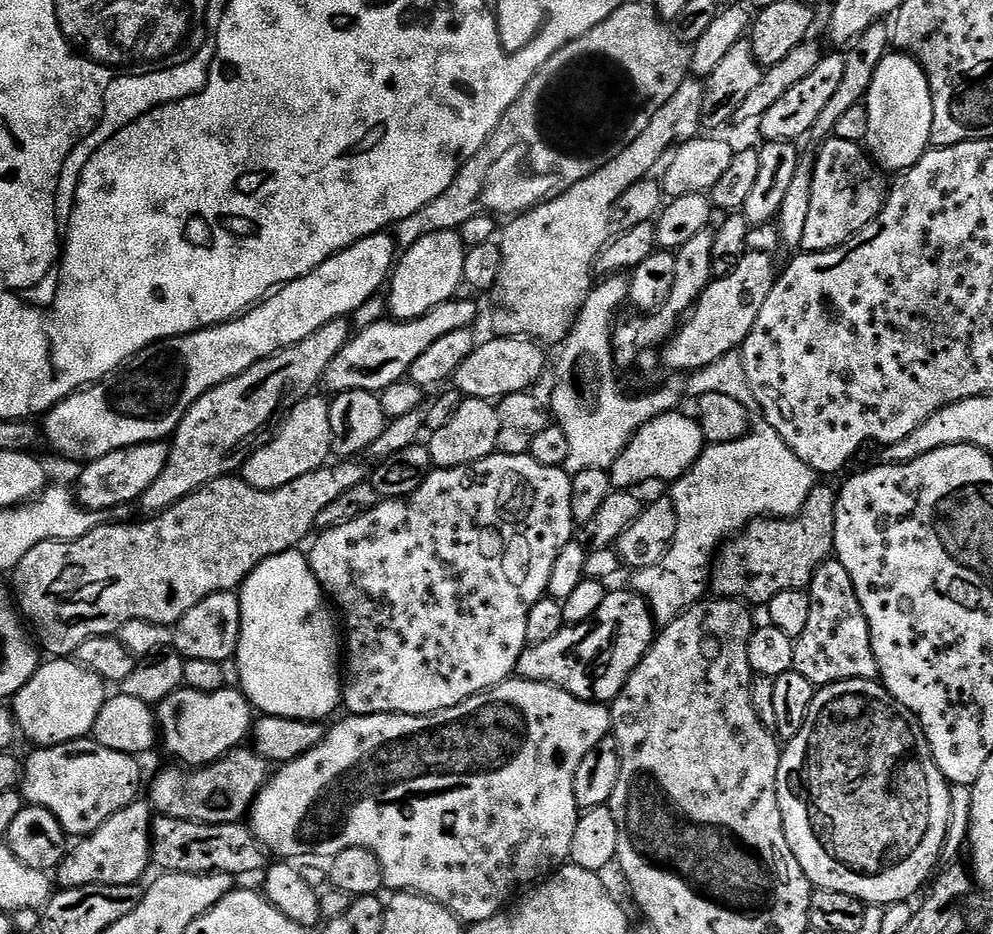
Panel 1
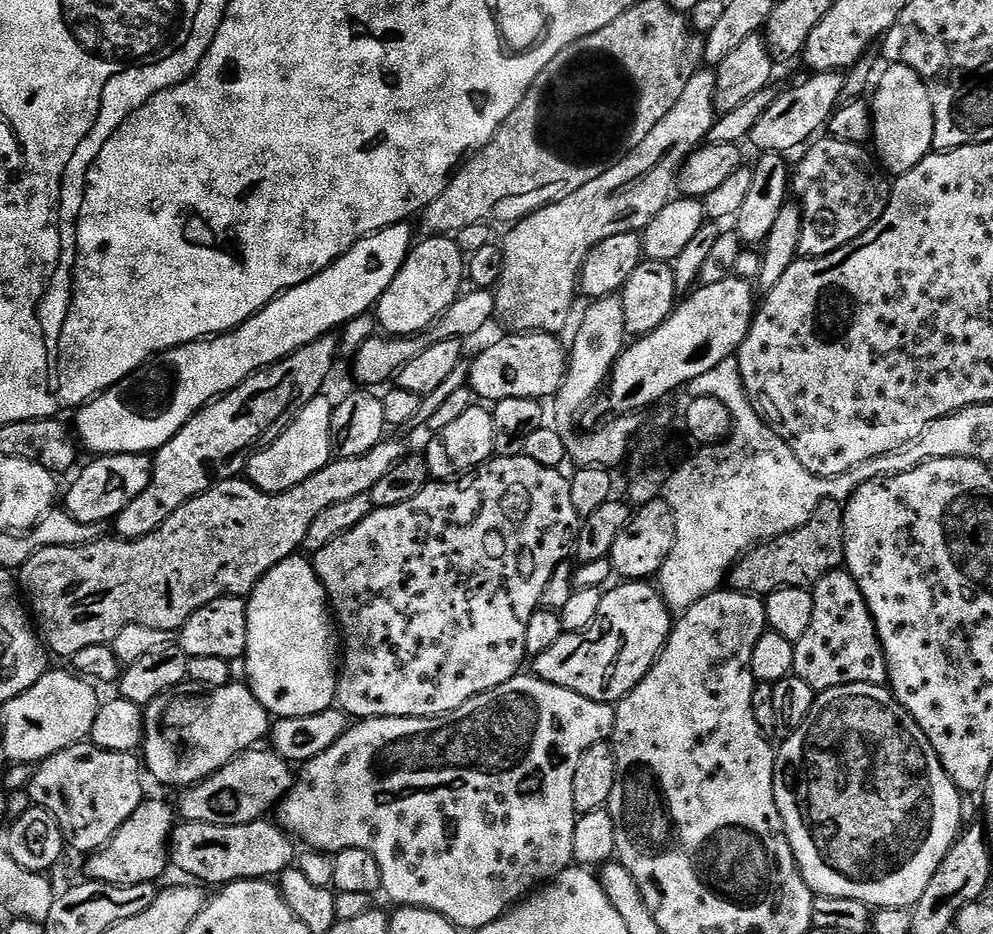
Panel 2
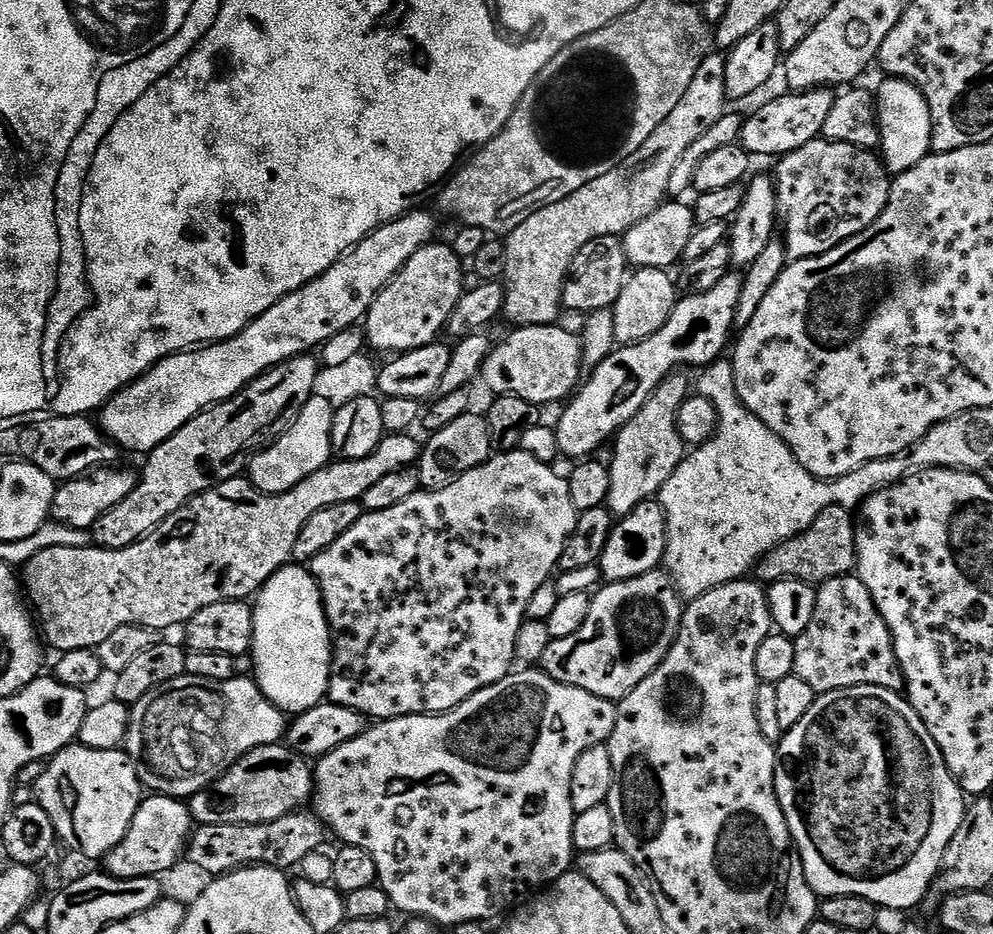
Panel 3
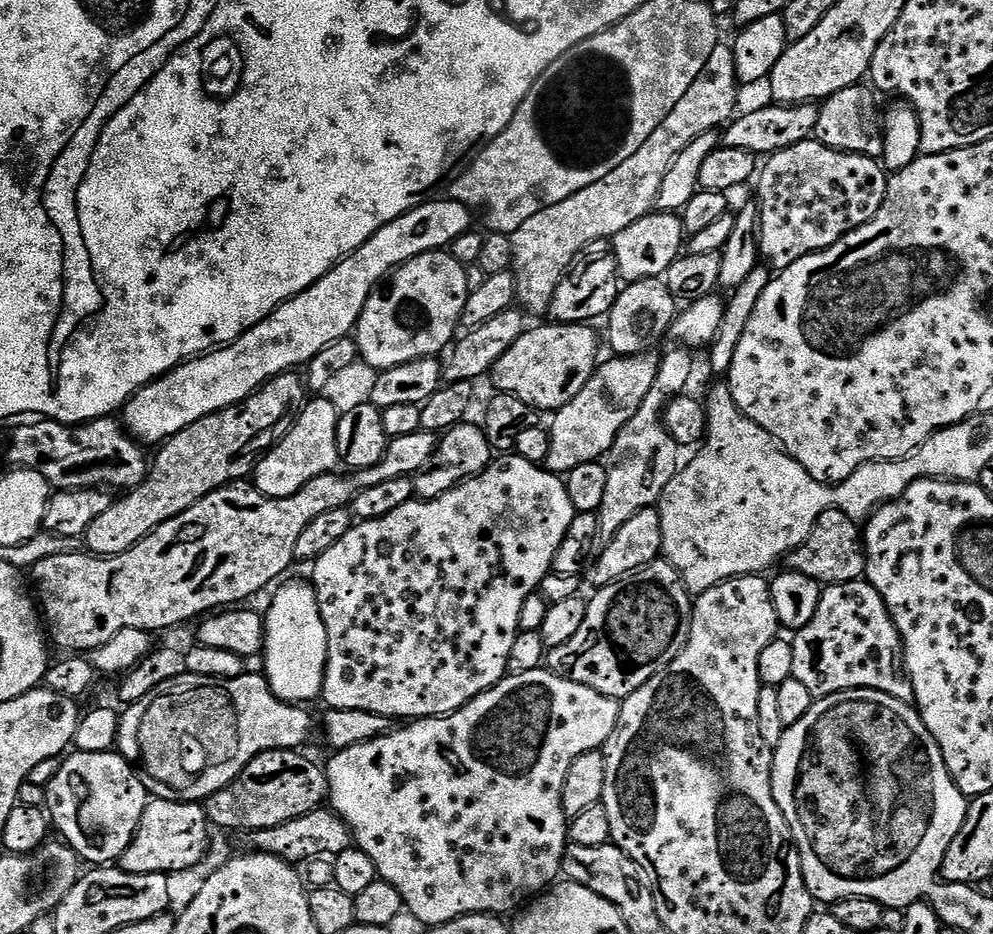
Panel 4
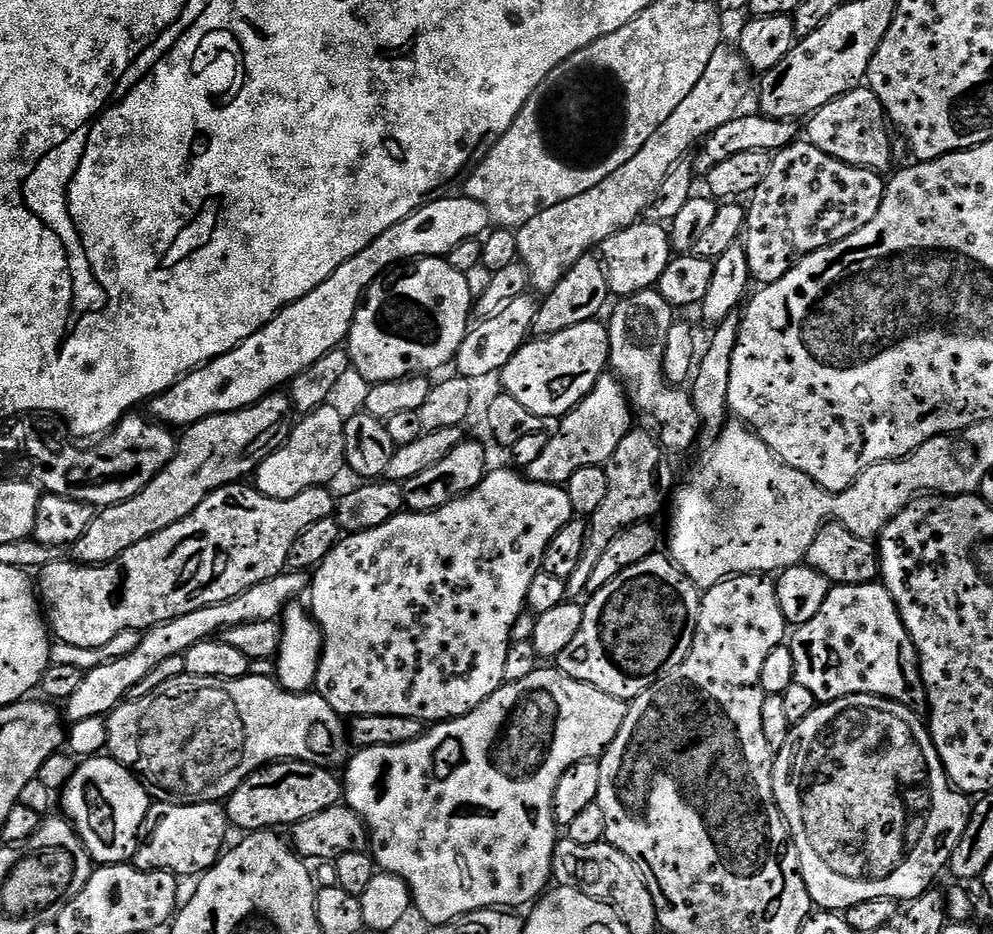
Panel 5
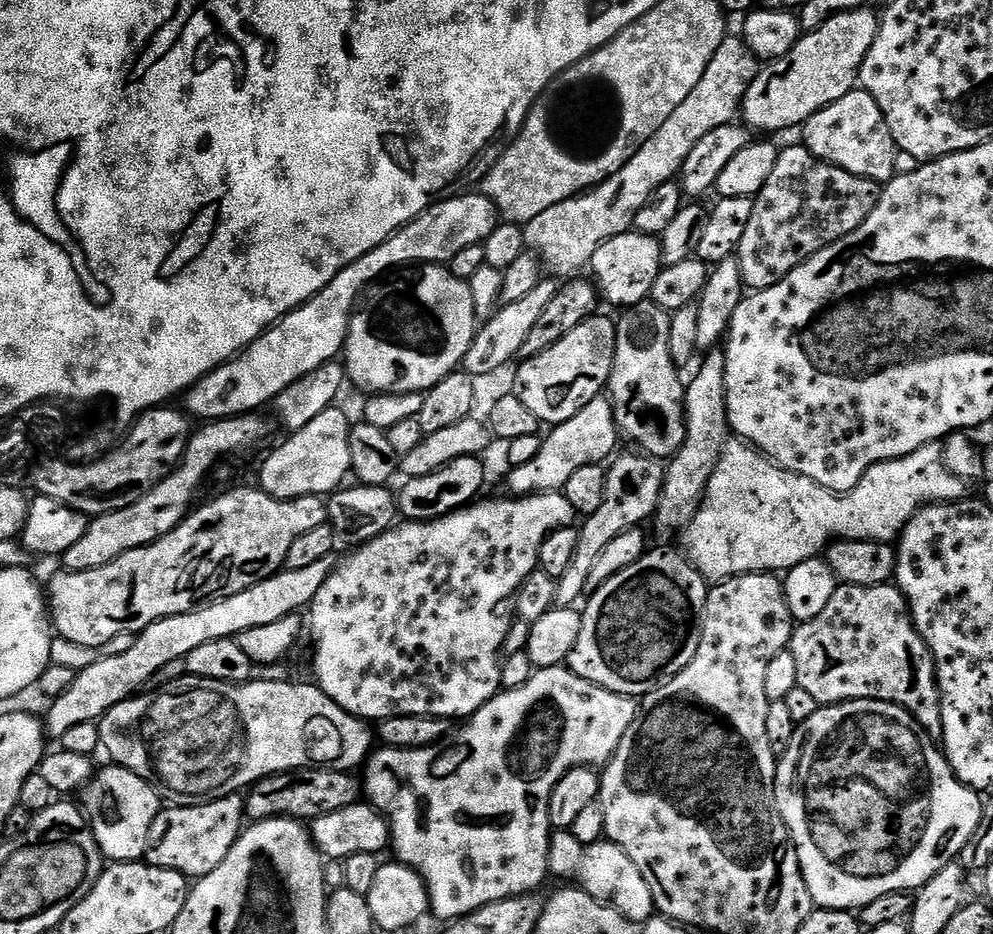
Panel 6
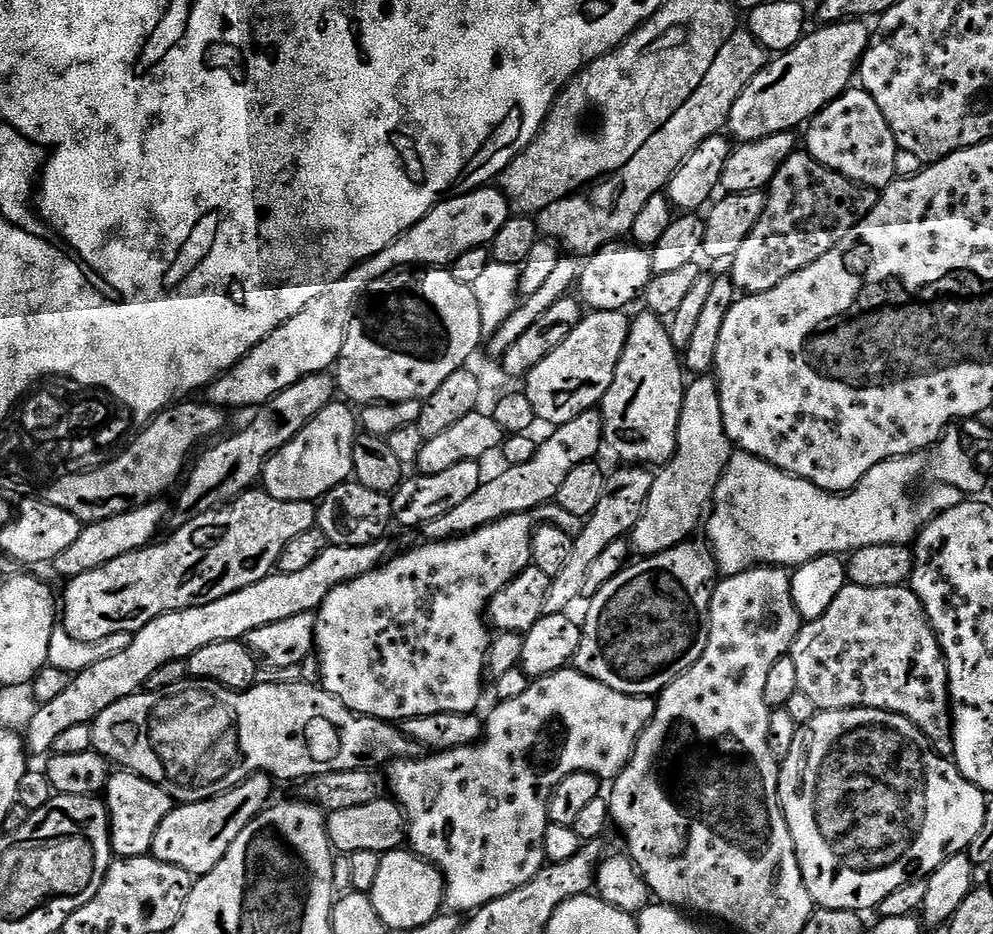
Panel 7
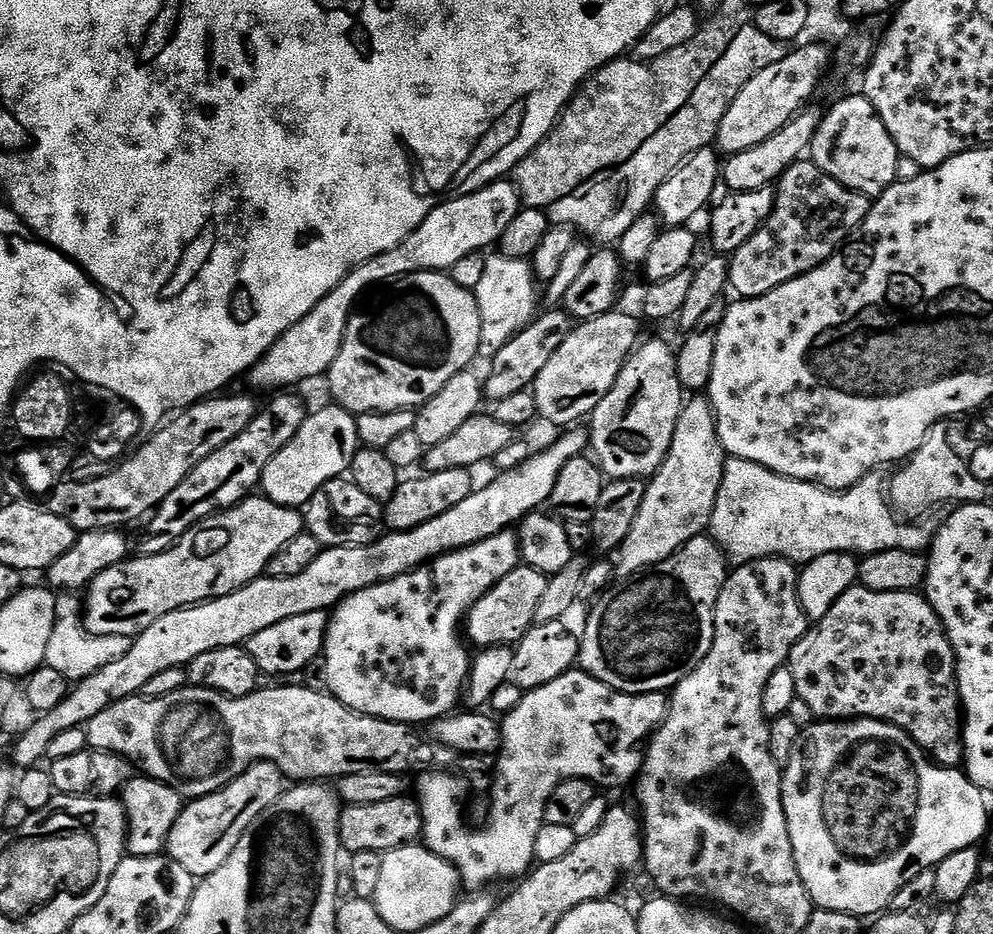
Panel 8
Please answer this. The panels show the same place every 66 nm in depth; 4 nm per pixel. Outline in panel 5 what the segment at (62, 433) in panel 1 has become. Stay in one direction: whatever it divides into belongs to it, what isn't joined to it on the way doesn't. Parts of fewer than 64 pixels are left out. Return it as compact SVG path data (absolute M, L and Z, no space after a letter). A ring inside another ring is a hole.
M452 195L433 198L402 222L390 226L390 230L370 242L366 250L342 262L342 266L338 266L322 286L298 302L287 304L270 323L262 326L262 330L246 338L246 342L188 372L170 390L155 396L150 402L151 415L165 426L183 430L202 418L237 412L263 396L283 389L294 377L302 374L302 370L314 366L318 358L341 347L347 341L352 319L365 290L381 279L391 264L411 262L421 256L447 257L458 242L475 240L489 231L490 217L482 205L469 196Z

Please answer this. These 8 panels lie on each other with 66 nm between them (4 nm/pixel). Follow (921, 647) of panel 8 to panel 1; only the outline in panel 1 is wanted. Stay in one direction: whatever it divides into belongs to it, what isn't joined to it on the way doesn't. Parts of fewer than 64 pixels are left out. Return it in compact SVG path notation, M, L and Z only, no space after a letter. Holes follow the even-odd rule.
M835 558L825 560L818 566L806 591L812 600L810 618L806 630L795 637L792 671L802 674L802 678L810 678L817 689L847 680L876 680L880 671L874 658L874 646L870 646L870 626L866 614L862 614L862 602L858 602L846 566Z

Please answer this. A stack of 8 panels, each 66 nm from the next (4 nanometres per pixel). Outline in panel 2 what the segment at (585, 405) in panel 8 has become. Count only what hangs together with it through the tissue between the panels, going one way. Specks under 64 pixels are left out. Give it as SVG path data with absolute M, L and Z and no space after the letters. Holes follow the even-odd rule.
M518 332L515 334L504 334L501 335L501 337L501 340L494 341L489 348L482 349L481 352L477 354L476 361L471 361L471 363L468 364L467 387L471 388L479 399L481 396L482 399L489 400L489 402L505 400L506 398L530 398L531 400L543 401L545 399L544 396L548 396L547 398L555 397L556 392L562 386L564 376L568 373L568 354L565 345L560 345L559 342L556 341L559 339L550 332Z

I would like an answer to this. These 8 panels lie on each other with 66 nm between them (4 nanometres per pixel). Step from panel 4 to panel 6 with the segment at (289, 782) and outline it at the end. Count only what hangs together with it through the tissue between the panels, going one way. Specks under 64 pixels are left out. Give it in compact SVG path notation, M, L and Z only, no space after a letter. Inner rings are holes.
M301 768L298 772L280 772L276 776L268 776L247 793L246 816L249 821L272 820L275 816L286 816L301 822L311 822L322 814L334 814L334 810L342 810L346 806L357 803L362 796L362 784L355 780L352 772L335 772L325 768Z

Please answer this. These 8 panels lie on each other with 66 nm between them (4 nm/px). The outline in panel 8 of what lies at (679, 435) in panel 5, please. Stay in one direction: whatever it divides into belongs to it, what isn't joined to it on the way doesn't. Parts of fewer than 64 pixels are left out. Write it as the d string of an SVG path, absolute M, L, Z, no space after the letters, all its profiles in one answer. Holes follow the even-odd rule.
M646 340L637 343L610 394L598 402L590 417L590 448L609 481L652 477L670 450L678 414L684 409L686 390L680 385L673 345Z

